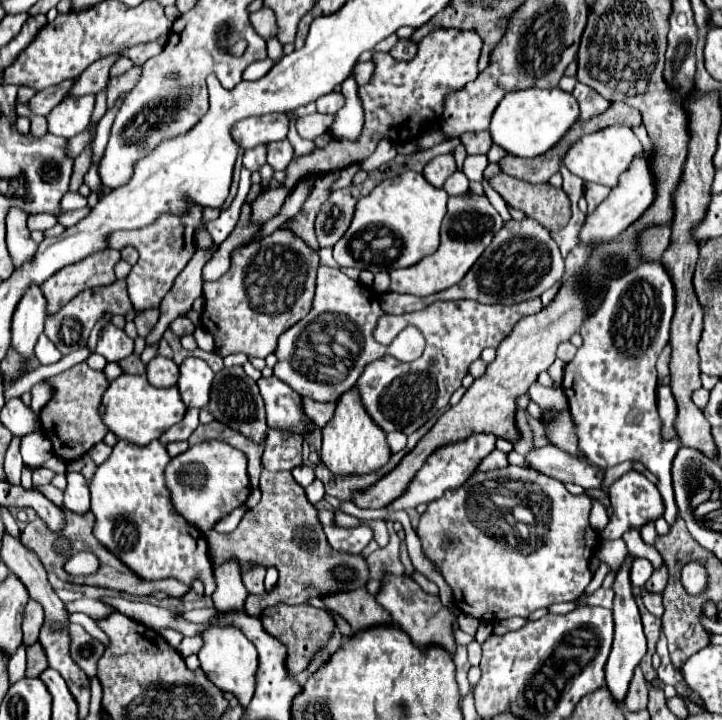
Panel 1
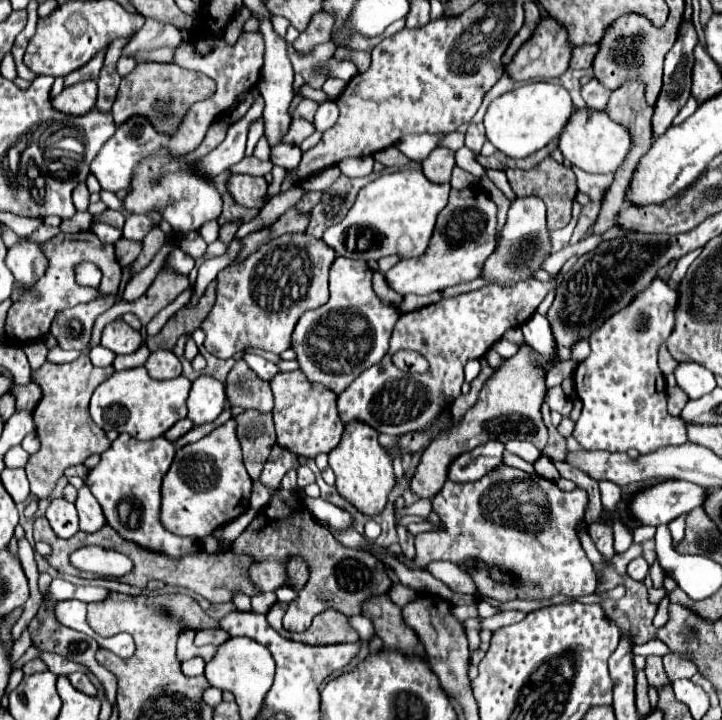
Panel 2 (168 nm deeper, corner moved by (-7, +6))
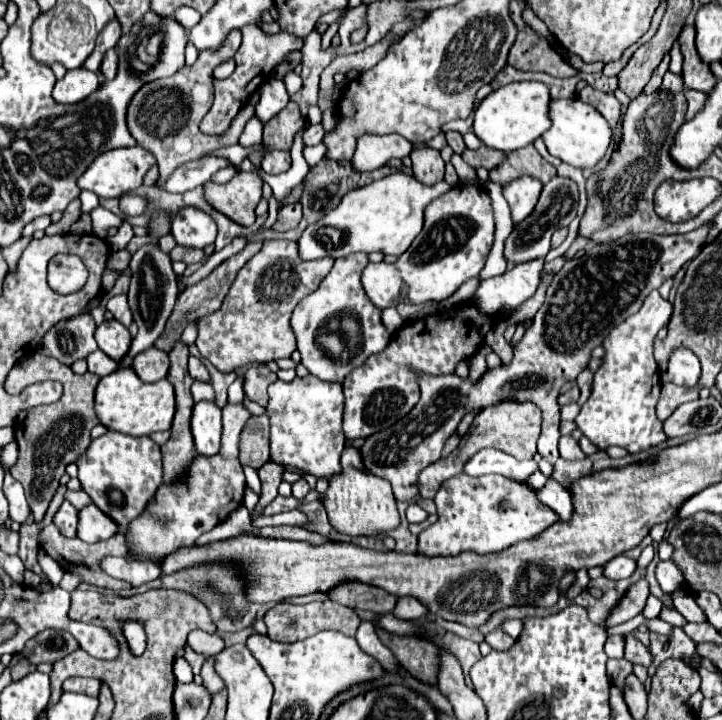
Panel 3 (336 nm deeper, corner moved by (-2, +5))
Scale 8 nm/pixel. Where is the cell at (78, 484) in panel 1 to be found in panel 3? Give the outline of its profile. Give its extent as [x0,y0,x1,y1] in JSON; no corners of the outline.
[78,504,120,544]

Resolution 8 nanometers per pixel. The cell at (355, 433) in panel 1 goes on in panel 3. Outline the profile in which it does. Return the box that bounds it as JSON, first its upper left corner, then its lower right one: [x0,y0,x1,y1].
[324,448,400,536]

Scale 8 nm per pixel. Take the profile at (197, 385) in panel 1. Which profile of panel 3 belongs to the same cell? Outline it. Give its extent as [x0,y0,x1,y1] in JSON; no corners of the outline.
[192,402,222,456]

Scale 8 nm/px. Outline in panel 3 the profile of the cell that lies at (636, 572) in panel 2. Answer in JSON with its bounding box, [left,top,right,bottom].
[602,556,636,580]

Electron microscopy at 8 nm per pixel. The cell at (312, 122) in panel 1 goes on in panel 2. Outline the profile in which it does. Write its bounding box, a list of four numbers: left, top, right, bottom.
[283,119,315,143]

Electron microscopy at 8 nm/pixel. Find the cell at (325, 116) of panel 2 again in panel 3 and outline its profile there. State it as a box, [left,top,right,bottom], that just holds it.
[302,124,324,146]

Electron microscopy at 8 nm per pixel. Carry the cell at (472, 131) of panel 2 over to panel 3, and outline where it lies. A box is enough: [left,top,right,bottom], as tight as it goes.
[446,132,466,154]

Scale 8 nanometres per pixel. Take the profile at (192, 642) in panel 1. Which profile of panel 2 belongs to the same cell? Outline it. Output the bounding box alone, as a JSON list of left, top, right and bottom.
[195,629,227,647]

